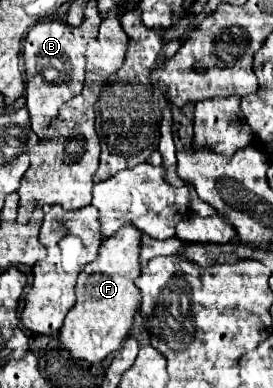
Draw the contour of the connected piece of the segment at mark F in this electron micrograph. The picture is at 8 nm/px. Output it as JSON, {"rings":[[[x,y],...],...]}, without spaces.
{"rings":[[[126,224],[122,230],[118,230],[114,236],[102,242],[98,260],[94,260],[80,272],[76,284],[76,304],[68,312],[64,326],[60,330],[60,342],[62,342],[60,348],[68,350],[72,358],[84,358],[96,364],[104,360],[110,352],[118,350],[122,342],[130,336],[130,330],[134,326],[134,316],[136,312],[140,312],[140,300],[142,300],[142,294],[134,284],[134,280],[140,276],[140,244],[142,244],[142,232],[134,224]]]}

